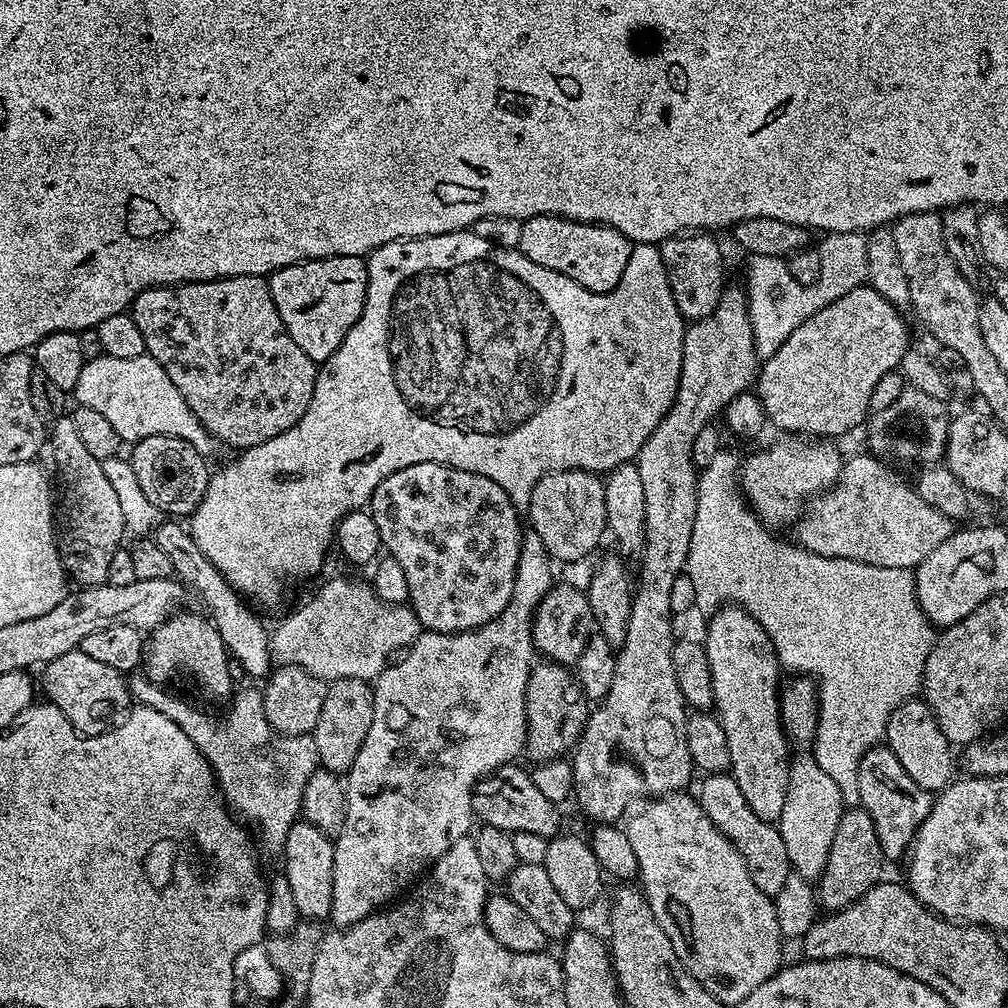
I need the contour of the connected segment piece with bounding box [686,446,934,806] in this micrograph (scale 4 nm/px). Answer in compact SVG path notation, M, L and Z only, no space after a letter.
M721 446L718 454L710 461L710 466L699 469L696 477L696 509L694 510L694 531L690 534L690 550L688 551L688 563L686 575L690 582L694 582L694 598L696 608L711 614L721 606L736 605L745 608L756 619L758 626L766 630L770 642L774 646L776 656L780 659L789 673L803 674L816 681L818 695L820 697L820 721L816 727L816 739L814 741L814 755L818 766L830 774L833 782L838 782L838 790L842 794L845 805L856 806L860 803L858 794L858 772L862 758L871 748L877 747L885 739L884 731L890 722L890 714L898 710L907 700L913 699L921 691L924 683L924 667L926 658L930 654L934 643L934 626L928 620L928 615L920 609L920 603L916 597L916 577L906 568L887 568L886 566L870 566L866 562L854 562L850 558L826 558L813 552L808 552L795 542L786 544L782 540L775 540L768 534L759 516L748 507L741 491L740 477L738 475L742 463L742 456L731 452L728 446Z

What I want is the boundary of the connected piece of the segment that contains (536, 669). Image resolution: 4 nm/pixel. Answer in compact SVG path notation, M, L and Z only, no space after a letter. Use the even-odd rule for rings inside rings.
M555 662L533 663L532 673L526 686L526 736L524 738L524 752L532 762L567 757L580 741L584 726L588 723L590 708L583 699L576 700L575 694L572 693L572 684L574 688L573 673L565 665Z

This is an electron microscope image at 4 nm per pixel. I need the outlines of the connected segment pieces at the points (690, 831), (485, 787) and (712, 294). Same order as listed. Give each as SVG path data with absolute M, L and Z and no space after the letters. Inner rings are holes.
M679 791L666 796L658 796L649 799L647 803L641 807L645 807L641 812L633 811L631 815L627 817L627 820L629 820L628 824L626 823L626 831L630 838L630 846L634 846L634 858L638 858L638 880L642 885L642 891L645 898L648 900L650 910L654 910L654 918L658 922L658 926L662 926L662 930L666 930L666 938L670 938L670 946L674 946L674 954L678 954L678 958L682 962L684 969L686 969L686 971L714 997L714 999L719 1000L721 1005L735 1006L738 1002L742 1002L742 998L750 998L750 994L754 994L754 990L758 990L758 986L762 986L762 982L769 980L769 978L772 977L775 972L779 972L782 967L782 961L780 961L780 944L782 945L782 937L778 930L776 906L773 897L762 894L762 890L758 890L758 886L754 886L754 878L750 878L750 870L746 870L746 866L742 862L738 850L720 833L718 826L714 826L714 822L710 822L710 818L706 818L706 814L702 810L699 799L697 799L695 795L684 795L688 794Z
M519 763L504 764L490 775L484 776L476 783L472 792L472 811L477 817L481 816L484 824L494 826L498 830L507 832L525 832L526 834L538 834L545 838L557 835L560 824L560 816L557 805L550 802L550 798L544 797L538 786L534 786L531 775L519 768Z
M681 234L672 236L659 245L666 278L674 294L674 302L685 321L701 320L718 306L726 287L724 281L724 256L720 244L712 234Z

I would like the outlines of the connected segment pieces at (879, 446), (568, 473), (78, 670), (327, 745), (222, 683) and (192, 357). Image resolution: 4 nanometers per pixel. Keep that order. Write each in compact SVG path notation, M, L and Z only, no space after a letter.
M905 386L902 394L887 410L878 410L871 413L866 421L868 428L867 451L877 458L893 456L896 460L905 460L908 464L915 466L932 466L944 460L944 449L948 447L948 425L950 423L949 405L938 398L930 398L923 390Z
M566 470L546 472L528 493L526 505L531 531L542 538L548 555L556 562L586 560L606 536L606 498L604 482L597 473Z
M79 648L48 661L43 665L42 672L44 672L44 692L48 695L45 696L47 703L58 706L58 710L66 714L72 729L82 736L100 735L109 723L107 720L119 708L129 707L130 695L125 673L82 654Z
M342 678L328 684L326 702L322 702L322 714L318 714L316 728L310 735L317 743L319 767L327 772L347 774L354 766L354 758L362 750L362 742L366 742L366 734L370 734L370 722L374 722L373 685L367 680L358 678Z
M181 610L162 622L157 628L151 629L150 635L144 642L144 658L142 672L155 684L167 685L181 672L189 676L202 691L214 699L220 700L223 696L231 697L232 668L230 653L216 625L207 615L199 616L196 612Z
M231 276L167 288L147 288L132 303L130 315L142 334L145 353L170 374L170 382L178 386L178 394L186 398L186 406L194 410L198 422L202 422L212 439L221 445L236 448L232 450L253 448L288 432L290 426L306 414L306 406L310 406L314 394L318 364L290 338L282 318L278 318L278 306L274 306L274 298L270 298L265 277Z

